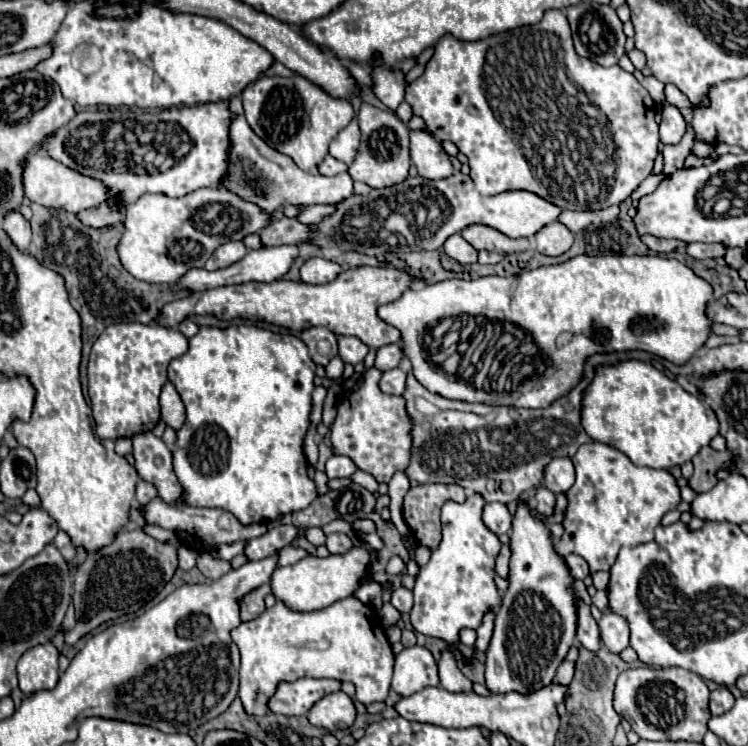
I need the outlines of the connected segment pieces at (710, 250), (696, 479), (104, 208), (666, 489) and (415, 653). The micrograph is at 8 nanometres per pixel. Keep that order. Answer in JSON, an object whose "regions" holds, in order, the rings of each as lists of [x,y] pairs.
{"regions":[[[[690,243],[686,248],[677,248],[676,252],[688,253],[694,259],[716,259],[726,253],[726,247],[718,245],[718,243]]],[[[712,447],[700,449],[696,453],[696,457],[692,459],[694,475],[690,477],[688,485],[696,493],[710,491],[718,483],[716,471],[718,469],[730,469],[730,461],[732,461],[732,453],[728,453],[728,451],[714,451]]],[[[100,205],[100,209],[80,211],[78,217],[80,217],[80,221],[84,221],[86,225],[96,225],[96,227],[116,225],[116,227],[122,227],[122,211],[114,211],[114,209],[110,209],[108,205]]],[[[584,443],[572,457],[576,481],[566,491],[568,507],[562,519],[564,533],[554,543],[560,555],[576,553],[586,559],[590,573],[608,571],[622,547],[636,547],[654,539],[654,529],[664,513],[678,507],[680,487],[664,469],[636,467],[624,453],[610,445]]],[[[414,645],[396,655],[392,689],[398,695],[408,697],[430,685],[438,687],[440,679],[438,679],[438,665],[428,649]]]]}

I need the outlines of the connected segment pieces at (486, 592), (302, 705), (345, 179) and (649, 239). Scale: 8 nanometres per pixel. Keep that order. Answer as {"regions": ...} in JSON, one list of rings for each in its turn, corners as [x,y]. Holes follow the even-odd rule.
{"regions":[[[[470,495],[464,503],[448,501],[442,507],[442,541],[436,551],[432,551],[430,561],[420,567],[416,575],[414,607],[410,611],[412,627],[418,633],[438,637],[444,641],[458,641],[458,633],[464,627],[476,629],[478,639],[476,647],[486,651],[494,629],[494,619],[502,599],[498,591],[496,577],[496,555],[500,553],[502,543],[498,537],[482,523],[484,499]],[[444,571],[452,571],[452,575],[444,581]],[[416,619],[416,623],[414,623]],[[482,625],[482,627],[480,627]]],[[[300,679],[292,683],[282,681],[268,699],[268,709],[288,717],[306,715],[320,697],[334,691],[340,691],[340,681],[336,679]]],[[[236,115],[230,123],[228,169],[218,187],[238,195],[244,201],[258,205],[262,213],[274,213],[286,205],[302,205],[302,207],[310,207],[310,205],[318,205],[318,203],[336,205],[354,193],[352,177],[348,173],[326,177],[320,173],[302,171],[288,155],[282,155],[276,149],[268,147],[252,131],[250,125],[246,123],[244,115]]],[[[642,235],[640,239],[648,249],[652,249],[656,253],[670,253],[680,245],[680,241],[676,241],[676,239],[660,239],[654,235]]]]}

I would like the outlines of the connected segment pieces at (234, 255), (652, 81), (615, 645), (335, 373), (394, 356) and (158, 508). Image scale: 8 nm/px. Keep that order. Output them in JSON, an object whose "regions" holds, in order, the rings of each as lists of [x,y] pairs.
{"regions":[[[[228,241],[224,245],[220,245],[214,255],[206,261],[206,269],[220,269],[224,265],[232,265],[238,259],[242,259],[246,255],[246,247],[242,241]]],[[[644,77],[644,81],[642,81],[642,85],[646,87],[646,91],[650,93],[650,97],[658,103],[658,105],[664,105],[664,101],[666,101],[666,97],[664,97],[664,85],[656,79],[656,77]]],[[[606,613],[598,621],[598,627],[600,627],[600,643],[610,653],[620,653],[622,649],[628,647],[628,623],[624,621],[624,617]]],[[[334,357],[328,365],[326,365],[326,377],[328,379],[338,379],[344,371],[344,363],[340,361],[340,357]]],[[[390,343],[390,345],[384,345],[380,349],[376,349],[376,359],[374,359],[374,367],[380,369],[380,371],[388,371],[388,369],[394,369],[400,365],[404,353],[400,349],[398,343]]],[[[160,499],[152,501],[152,505],[144,505],[146,521],[152,525],[160,525],[164,529],[184,529],[196,539],[206,541],[208,545],[222,545],[222,543],[236,543],[236,541],[250,541],[266,533],[266,525],[242,525],[232,513],[222,509],[200,509],[200,507],[180,507],[174,503],[164,503]]]]}

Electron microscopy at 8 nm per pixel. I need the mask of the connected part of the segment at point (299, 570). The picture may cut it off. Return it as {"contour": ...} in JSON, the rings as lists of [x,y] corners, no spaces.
{"contour":[[[354,547],[346,555],[330,555],[328,559],[310,555],[294,565],[276,567],[270,577],[270,589],[272,595],[292,611],[300,611],[300,613],[318,611],[332,605],[332,601],[350,597],[358,589],[360,579],[366,575],[368,563],[370,563],[370,555],[364,547]]]}

